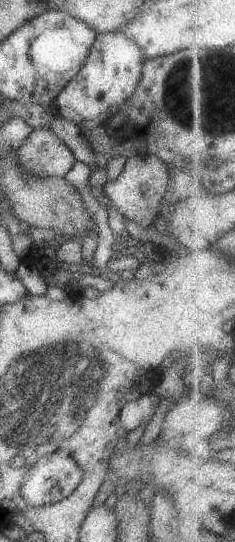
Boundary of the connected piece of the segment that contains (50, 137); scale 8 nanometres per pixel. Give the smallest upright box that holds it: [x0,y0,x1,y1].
[16,129,77,178]

